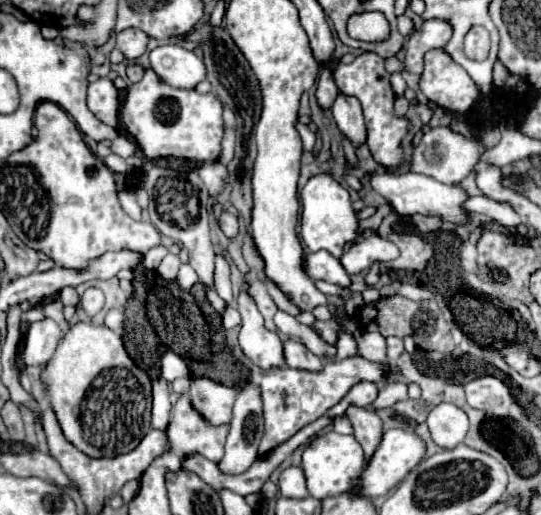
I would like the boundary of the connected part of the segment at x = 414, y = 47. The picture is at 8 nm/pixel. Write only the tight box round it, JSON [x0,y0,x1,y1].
[405,20,453,74]

